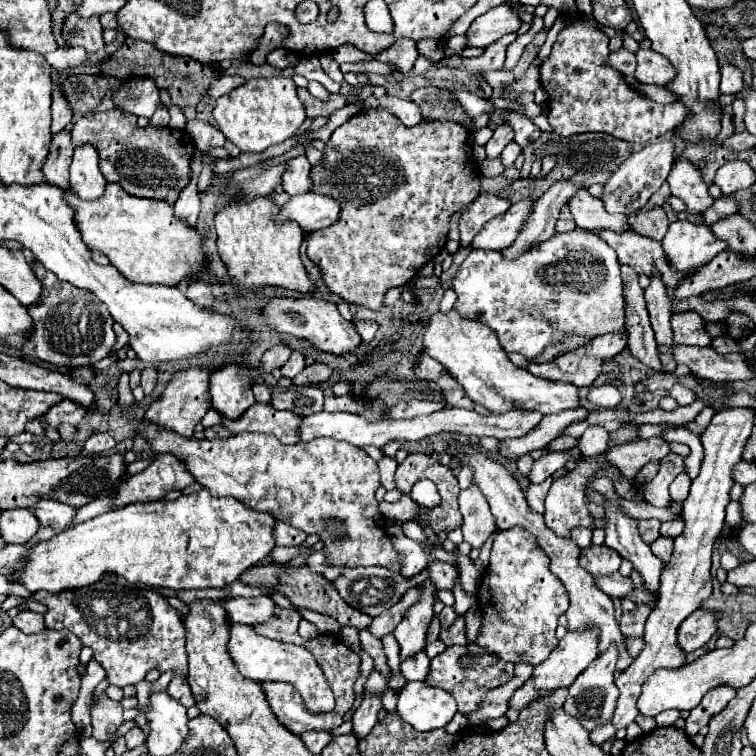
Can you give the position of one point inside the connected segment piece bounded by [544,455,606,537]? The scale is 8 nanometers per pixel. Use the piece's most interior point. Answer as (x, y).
(566, 503)

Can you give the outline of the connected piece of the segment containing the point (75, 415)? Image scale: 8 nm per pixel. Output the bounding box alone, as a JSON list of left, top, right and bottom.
[42,399,88,429]

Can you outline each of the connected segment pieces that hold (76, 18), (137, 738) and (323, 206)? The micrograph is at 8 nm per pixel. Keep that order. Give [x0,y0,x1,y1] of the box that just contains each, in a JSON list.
[[62,13,104,53],[126,727,146,749],[276,193,338,233]]

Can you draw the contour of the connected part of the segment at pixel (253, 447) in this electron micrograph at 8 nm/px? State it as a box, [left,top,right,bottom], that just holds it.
[128,417,402,573]

